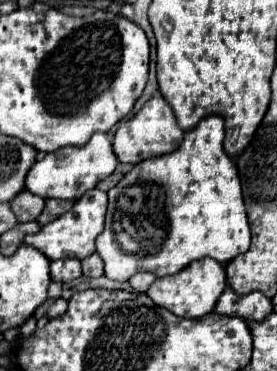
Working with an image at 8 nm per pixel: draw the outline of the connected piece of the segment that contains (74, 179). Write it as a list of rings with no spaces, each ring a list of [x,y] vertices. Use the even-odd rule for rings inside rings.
[[[97,132],[91,136],[91,140],[85,146],[79,146],[79,148],[67,146],[67,148],[61,148],[57,152],[45,154],[43,160],[37,160],[33,164],[33,168],[29,170],[25,186],[29,192],[43,196],[43,198],[61,198],[61,200],[81,198],[97,182],[101,182],[109,174],[113,174],[117,162],[119,160],[111,148],[109,136],[103,132]]]

